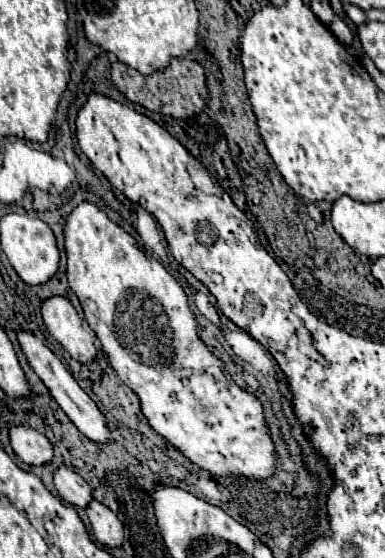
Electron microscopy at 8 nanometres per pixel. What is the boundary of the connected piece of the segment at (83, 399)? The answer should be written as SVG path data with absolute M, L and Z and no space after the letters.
M17 329L17 341L21 345L21 351L25 353L31 369L41 377L41 381L47 385L47 389L51 391L51 395L55 397L55 401L61 405L61 409L67 413L67 417L75 423L75 427L87 435L89 439L97 441L97 443L105 443L109 441L109 427L107 427L107 421L105 417L101 415L101 411L97 409L97 405L93 403L93 399L79 387L79 383L73 379L73 375L67 371L67 367L55 357L55 353L43 345L43 341L39 341L33 333L25 331L25 329Z

